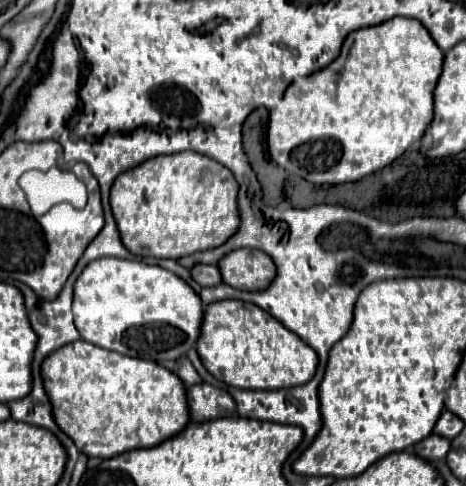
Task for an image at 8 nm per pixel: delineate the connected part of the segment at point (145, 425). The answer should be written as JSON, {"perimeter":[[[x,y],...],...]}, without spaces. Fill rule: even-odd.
{"perimeter":[[[80,339],[74,341],[74,345],[62,347],[58,349],[58,353],[52,353],[42,363],[42,375],[44,389],[54,405],[54,417],[60,429],[68,437],[72,437],[78,451],[88,457],[112,459],[126,451],[150,449],[168,441],[170,437],[174,437],[174,433],[182,433],[190,423],[186,385],[182,383],[182,379],[178,379],[178,375],[152,361],[106,351]]]}

